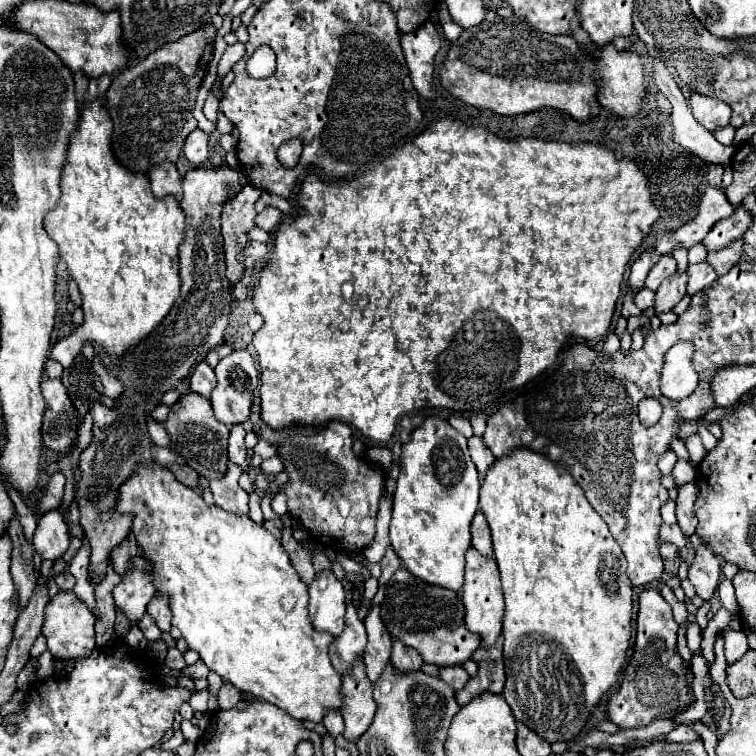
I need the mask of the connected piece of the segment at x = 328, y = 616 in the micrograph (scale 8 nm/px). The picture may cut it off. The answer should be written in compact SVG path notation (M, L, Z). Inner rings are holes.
M322 571L308 587L308 593L310 593L310 621L314 629L338 637L344 629L346 615L344 585L334 577L332 571Z

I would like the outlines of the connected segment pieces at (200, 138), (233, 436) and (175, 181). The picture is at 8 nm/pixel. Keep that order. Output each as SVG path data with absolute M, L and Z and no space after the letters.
M194 129L188 137L186 137L186 145L184 145L184 157L194 163L194 165L204 165L210 159L210 151L208 151L208 135L200 129Z
M232 425L230 427L230 439L228 439L228 459L232 463L238 463L242 469L250 467L246 445L244 445L244 435L246 429L242 425Z
M158 165L158 169L150 169L150 183L154 197L162 199L166 195L174 195L180 199L182 195L182 177L176 169L176 165Z

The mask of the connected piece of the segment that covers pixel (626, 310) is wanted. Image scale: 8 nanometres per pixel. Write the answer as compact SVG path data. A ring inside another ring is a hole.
M628 287L628 293L626 293L626 297L624 297L624 305L622 305L622 315L624 315L626 319L632 317L632 315L642 315L642 309L638 309L638 307L632 303L632 299L634 299L634 295L632 295L630 287Z

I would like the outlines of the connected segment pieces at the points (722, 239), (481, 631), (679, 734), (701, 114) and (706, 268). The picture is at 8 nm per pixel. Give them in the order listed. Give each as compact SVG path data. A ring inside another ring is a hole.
M736 207L734 217L718 221L718 225L714 225L714 229L704 237L702 245L706 247L706 251L720 251L730 243L734 243L736 239L742 239L750 225L752 225L752 215L742 207Z
M470 549L466 553L466 579L464 579L464 589L462 589L462 601L466 607L466 615L464 615L466 629L476 633L484 647L492 647L502 633L504 596L500 587L496 561L482 557L476 549Z
M680 725L680 727L676 727L674 731L670 731L670 733L666 735L666 741L694 741L696 737L698 737L698 735L696 735L694 729L688 729L688 727Z
M690 93L690 111L694 119L700 125L704 125L708 131L726 127L732 117L732 109L728 103L702 93Z
M706 261L696 263L696 265L688 265L688 295L694 297L702 289L708 289L716 281L716 277L718 275L714 273L714 269Z

